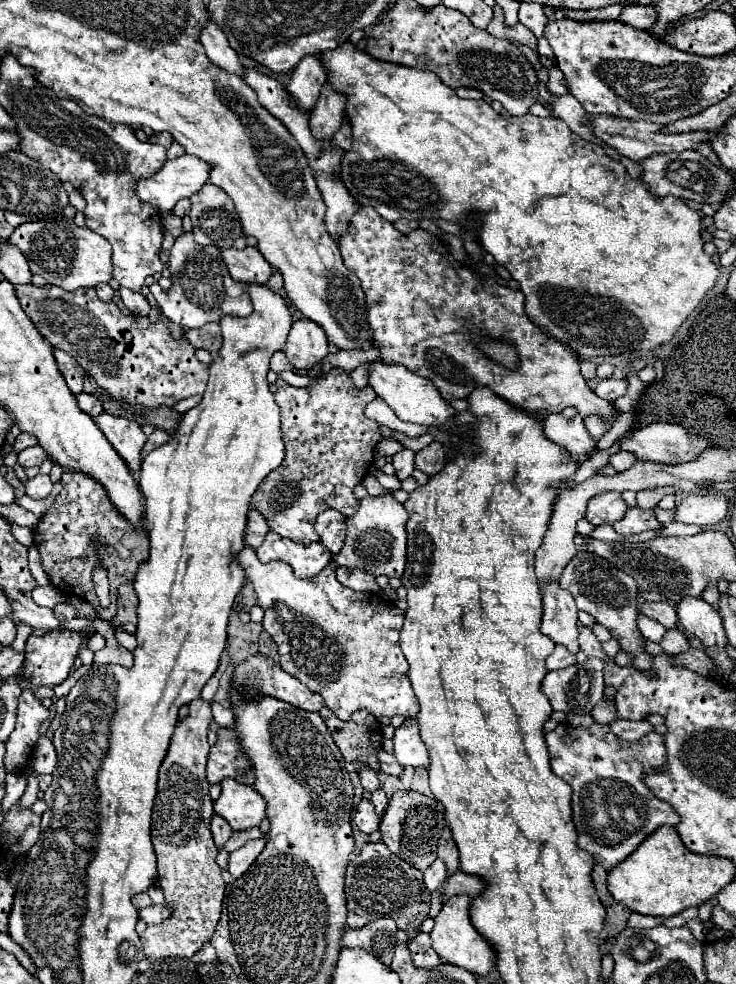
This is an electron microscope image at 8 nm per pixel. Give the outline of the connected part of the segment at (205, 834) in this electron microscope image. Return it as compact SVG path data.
M195 699L189 703L189 717L179 721L169 745L169 753L159 769L159 785L152 809L151 839L157 855L157 885L165 901L175 907L175 913L159 925L151 925L141 935L145 955L161 957L193 957L205 945L219 923L225 881L215 863L217 847L211 839L209 821L213 817L213 801L205 779L209 755L209 721L211 703Z

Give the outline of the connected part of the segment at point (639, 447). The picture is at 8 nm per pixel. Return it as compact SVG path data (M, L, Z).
M651 423L631 433L631 437L619 437L619 449L633 453L637 459L655 463L687 463L701 451L711 447L705 437L689 435L683 427L671 423Z

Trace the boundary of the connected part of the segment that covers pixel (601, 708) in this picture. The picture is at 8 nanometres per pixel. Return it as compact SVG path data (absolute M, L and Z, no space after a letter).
M601 699L601 701L595 705L595 709L591 711L591 715L593 715L593 719L599 721L599 723L611 723L611 721L619 719L619 717L617 717L617 707L615 707L615 701L613 701L613 699Z

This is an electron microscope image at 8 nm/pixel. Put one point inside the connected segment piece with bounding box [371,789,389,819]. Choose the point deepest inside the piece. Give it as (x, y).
(379, 799)

